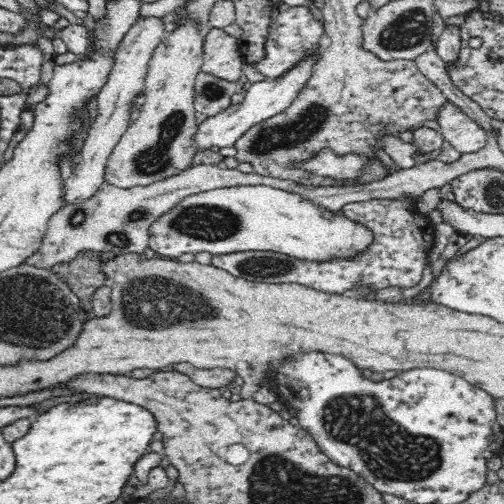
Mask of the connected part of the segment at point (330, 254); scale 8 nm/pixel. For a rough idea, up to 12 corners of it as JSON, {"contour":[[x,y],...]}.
{"contour":[[276,187],[180,200],[158,256],[352,260],[372,231]]}

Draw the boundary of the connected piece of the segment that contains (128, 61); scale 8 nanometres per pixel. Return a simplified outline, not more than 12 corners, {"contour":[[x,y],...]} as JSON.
{"contour":[[139,18],[113,54],[98,114],[64,181],[78,205],[104,182],[169,20]]}

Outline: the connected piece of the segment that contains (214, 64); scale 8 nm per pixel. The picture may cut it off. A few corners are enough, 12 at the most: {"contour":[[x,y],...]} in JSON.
{"contour":[[221,28],[205,33],[201,71],[237,81],[238,40]]}

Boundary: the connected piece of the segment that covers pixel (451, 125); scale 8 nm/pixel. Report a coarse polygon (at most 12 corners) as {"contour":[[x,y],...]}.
{"contour":[[450,101],[439,108],[443,140],[461,154],[486,146],[486,129]]}

